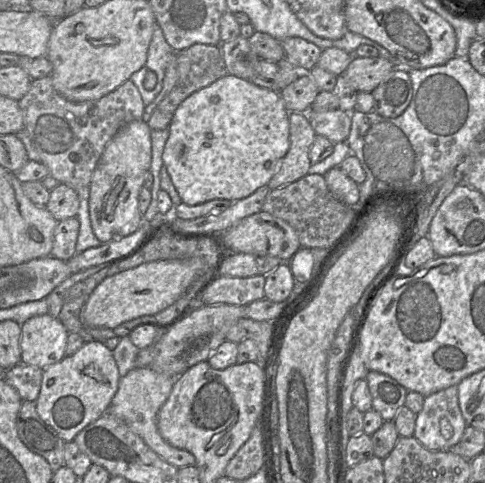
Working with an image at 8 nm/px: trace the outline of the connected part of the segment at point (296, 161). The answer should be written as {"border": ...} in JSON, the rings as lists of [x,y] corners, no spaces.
{"border":[[[289,112],[290,148],[268,183],[270,190],[291,184],[309,174],[309,151],[316,137],[308,114]]]}

